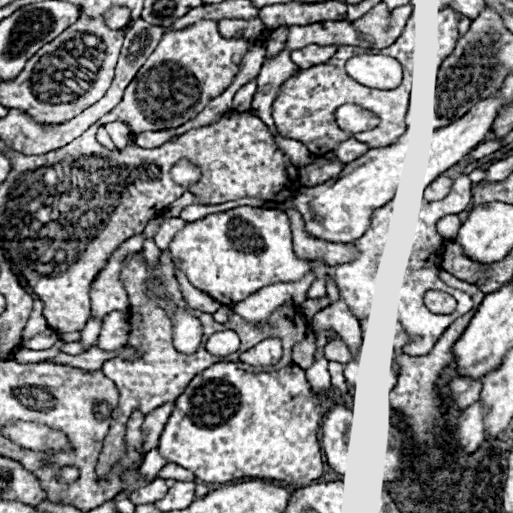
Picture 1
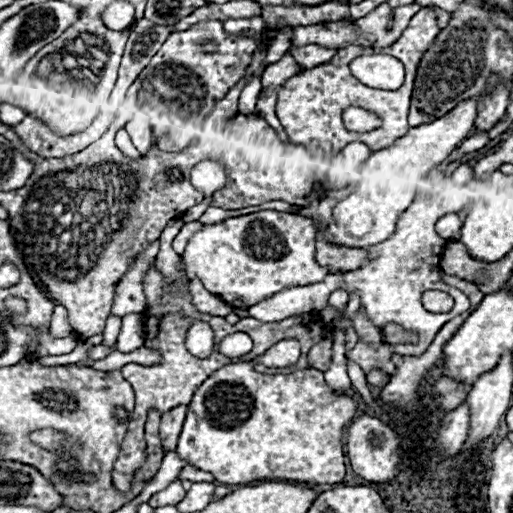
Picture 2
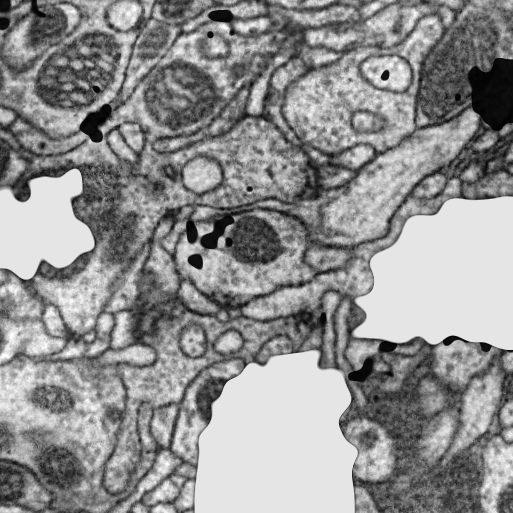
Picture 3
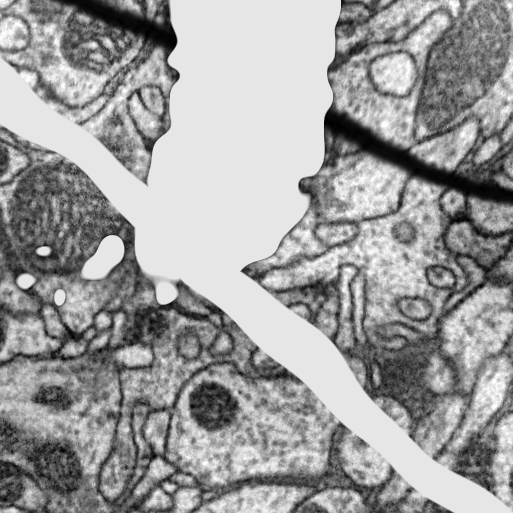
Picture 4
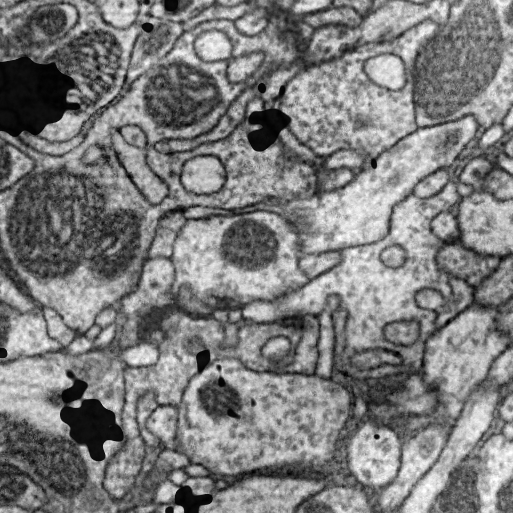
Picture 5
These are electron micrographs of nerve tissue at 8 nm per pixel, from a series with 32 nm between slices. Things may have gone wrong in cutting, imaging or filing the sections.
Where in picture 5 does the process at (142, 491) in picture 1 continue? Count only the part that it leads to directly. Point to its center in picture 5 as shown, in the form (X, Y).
(167, 493)

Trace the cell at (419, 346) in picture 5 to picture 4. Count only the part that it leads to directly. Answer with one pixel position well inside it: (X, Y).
(392, 268)

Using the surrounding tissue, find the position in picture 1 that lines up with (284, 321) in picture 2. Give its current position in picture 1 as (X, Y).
(268, 317)

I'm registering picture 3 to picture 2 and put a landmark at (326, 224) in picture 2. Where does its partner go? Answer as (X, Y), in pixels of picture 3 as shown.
(318, 222)

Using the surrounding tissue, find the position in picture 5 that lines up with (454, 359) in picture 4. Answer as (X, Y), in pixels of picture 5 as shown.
(441, 382)

